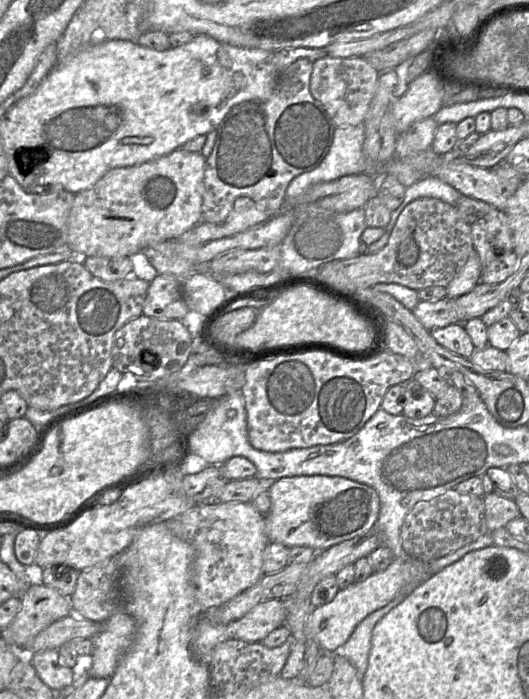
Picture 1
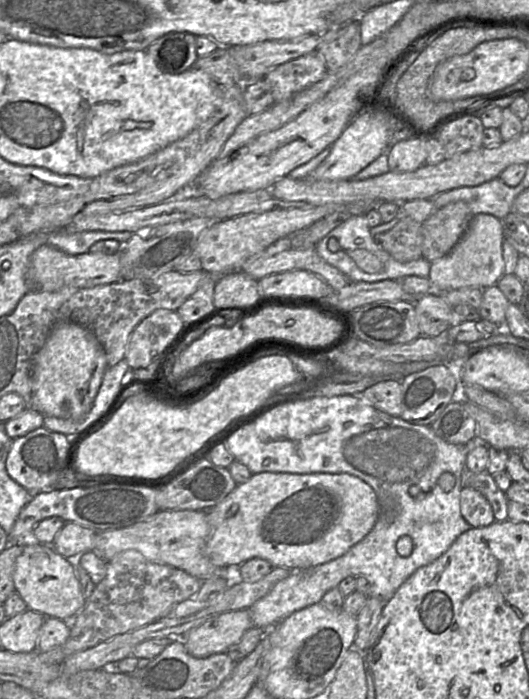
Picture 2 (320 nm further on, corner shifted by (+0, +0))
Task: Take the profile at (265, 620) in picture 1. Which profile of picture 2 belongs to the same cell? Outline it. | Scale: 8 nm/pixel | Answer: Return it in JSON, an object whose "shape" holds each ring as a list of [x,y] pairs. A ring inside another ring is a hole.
{"shape":[[[247,609],[227,611],[191,630],[183,641],[190,655],[206,658],[225,653],[251,627],[253,622]]]}

